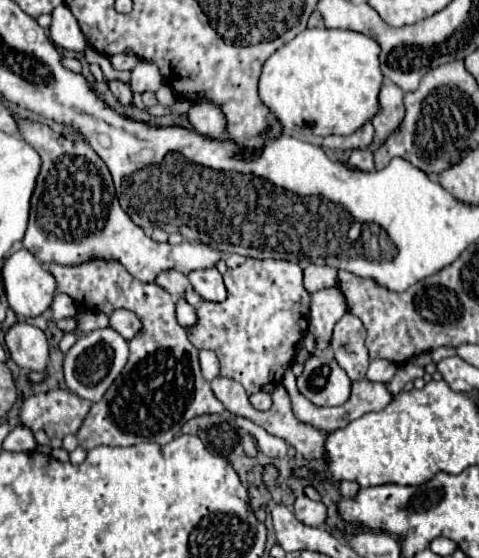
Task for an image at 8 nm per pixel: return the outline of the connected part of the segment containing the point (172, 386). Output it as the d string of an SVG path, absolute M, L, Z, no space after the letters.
M94 259L76 267L50 263L48 271L56 279L56 291L70 295L76 303L104 307L106 315L122 307L134 311L142 319L142 329L128 341L130 357L124 371L116 377L116 383L112 383L104 399L92 405L80 431L76 433L84 451L100 445L164 445L172 441L180 427L192 417L228 411L214 397L210 383L204 381L198 363L198 349L188 341L184 327L178 325L174 313L176 301L168 291L156 283L144 285L136 281L116 261Z

